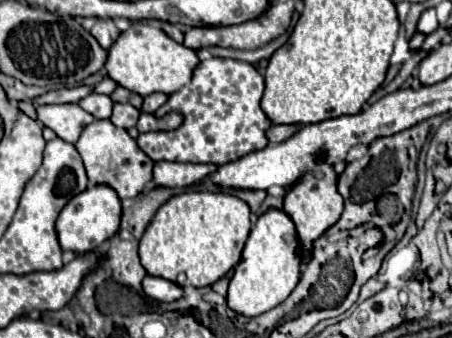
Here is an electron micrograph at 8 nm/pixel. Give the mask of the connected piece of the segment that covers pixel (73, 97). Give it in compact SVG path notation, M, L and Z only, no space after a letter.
M78 85L78 87L64 87L64 89L54 89L54 91L48 91L44 95L40 95L38 101L40 105L46 105L46 103L78 103L82 97L90 95L94 91L94 87L90 85Z

